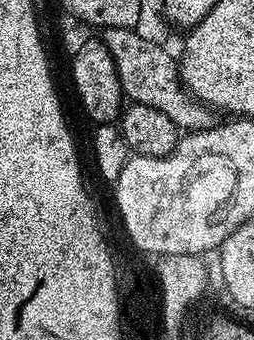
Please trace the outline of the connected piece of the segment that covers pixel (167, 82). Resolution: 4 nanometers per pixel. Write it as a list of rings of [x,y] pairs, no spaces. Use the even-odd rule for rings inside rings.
[[[111,28],[105,30],[103,41],[107,52],[111,52],[111,60],[115,60],[115,68],[119,72],[121,93],[130,103],[147,104],[151,108],[159,108],[163,116],[171,116],[171,120],[182,131],[208,130],[214,125],[214,111],[204,102],[198,102],[185,89],[179,73],[179,62],[173,58],[157,42],[137,34],[136,29]]]

